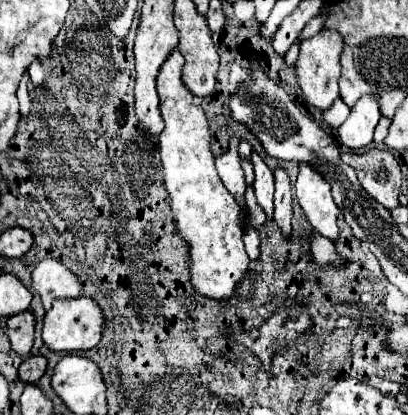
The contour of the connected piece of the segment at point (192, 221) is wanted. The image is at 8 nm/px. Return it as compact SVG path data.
M176 49L158 75L160 115L166 123L162 135L158 137L164 185L170 197L176 235L188 245L188 269L194 293L216 301L226 301L236 293L250 271L250 259L242 243L246 225L242 225L242 207L216 173L214 155L208 147L210 131L204 109L194 105L194 97L186 91L186 87L182 87L182 63L182 55Z

